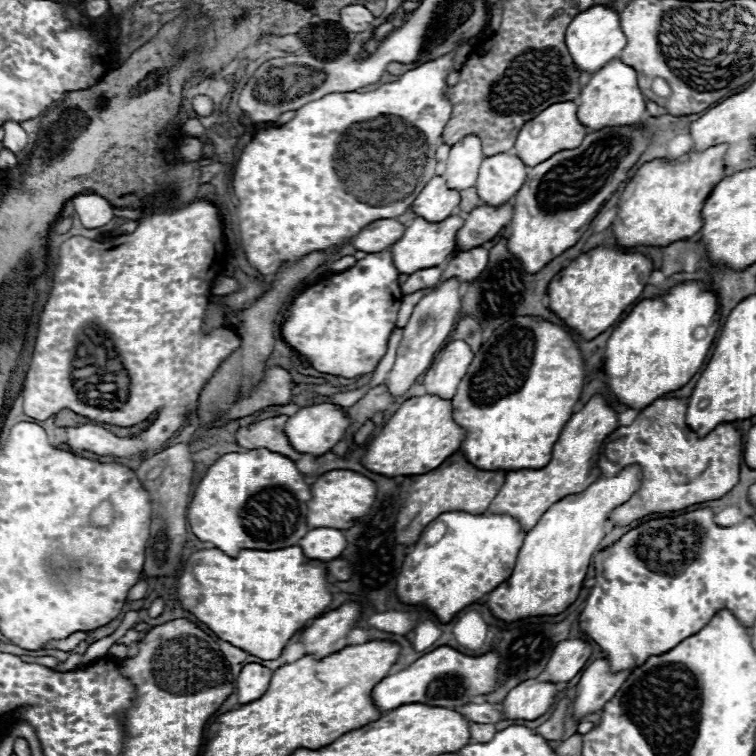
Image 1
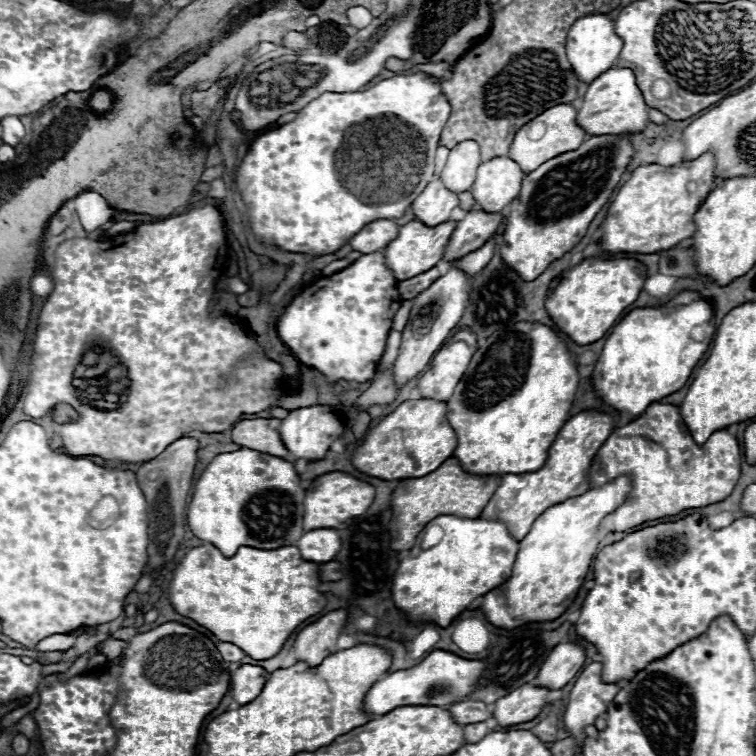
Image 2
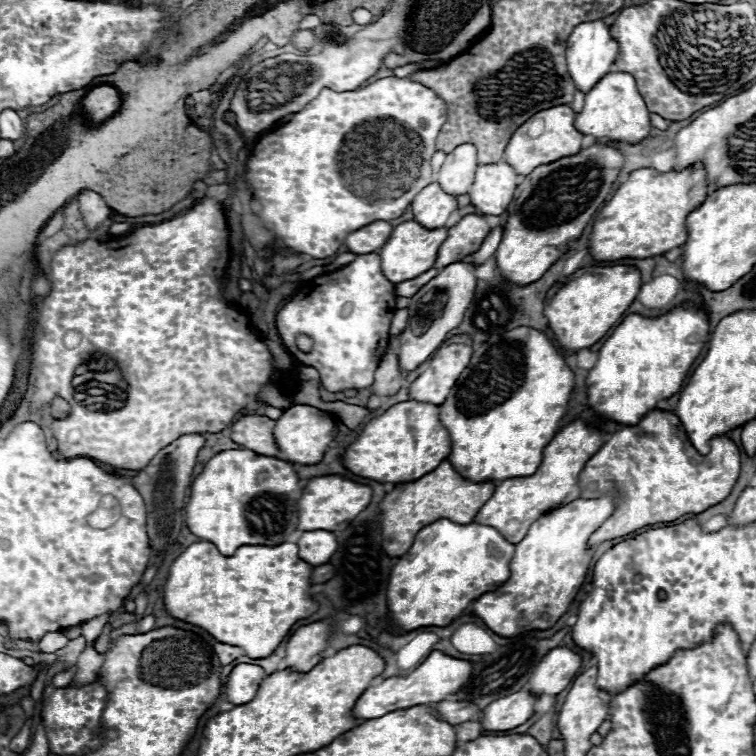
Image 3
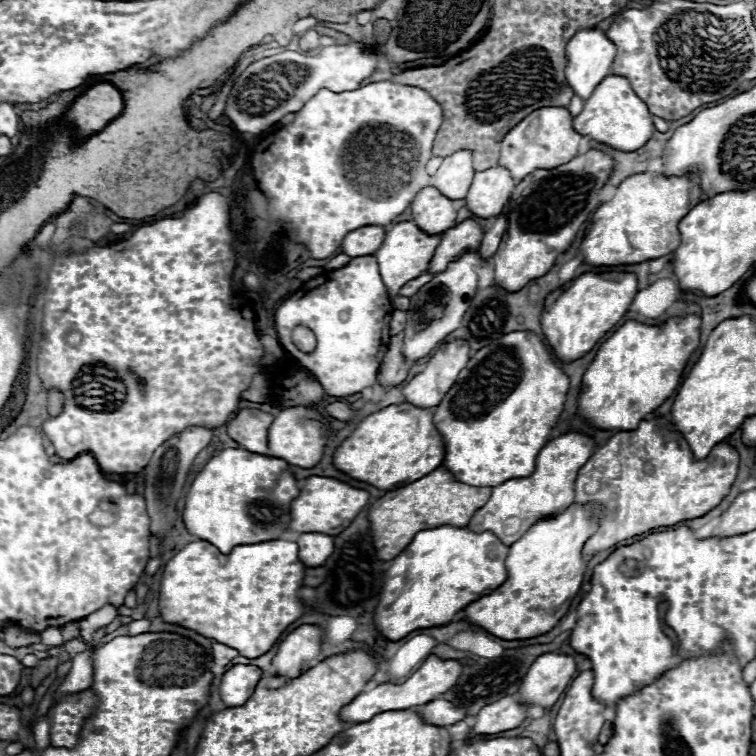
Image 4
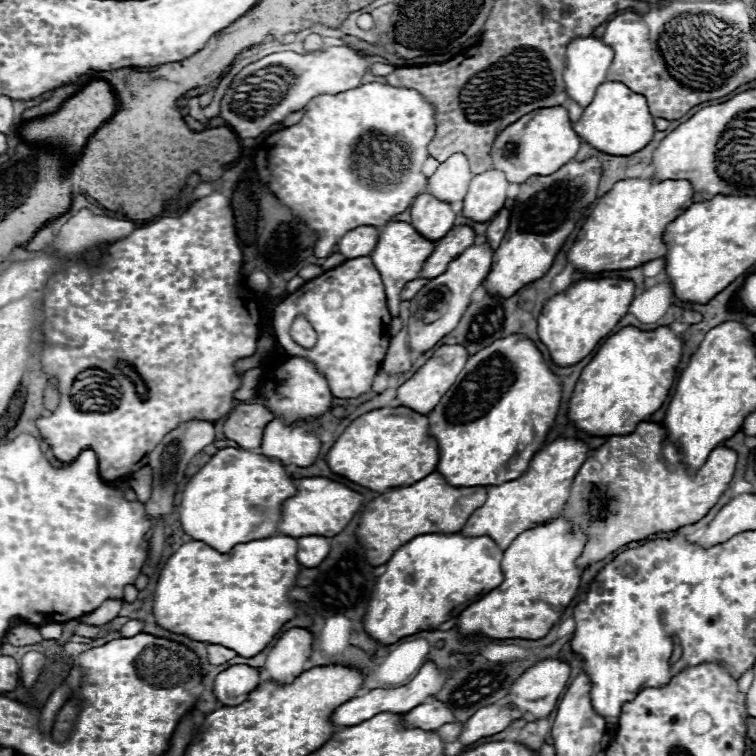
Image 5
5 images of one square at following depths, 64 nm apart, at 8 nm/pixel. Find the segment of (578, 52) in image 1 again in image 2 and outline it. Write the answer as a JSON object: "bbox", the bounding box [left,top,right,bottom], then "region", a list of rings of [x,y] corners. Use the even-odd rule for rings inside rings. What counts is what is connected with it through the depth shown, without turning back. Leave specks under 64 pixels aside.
{"bbox":[566,14,624,84],"region":[[[594,14],[594,16],[584,16],[576,20],[568,32],[566,52],[578,80],[584,84],[590,84],[594,82],[594,78],[598,78],[598,74],[610,70],[610,66],[614,66],[618,60],[622,44],[624,42],[614,34],[614,22],[608,16]]]}

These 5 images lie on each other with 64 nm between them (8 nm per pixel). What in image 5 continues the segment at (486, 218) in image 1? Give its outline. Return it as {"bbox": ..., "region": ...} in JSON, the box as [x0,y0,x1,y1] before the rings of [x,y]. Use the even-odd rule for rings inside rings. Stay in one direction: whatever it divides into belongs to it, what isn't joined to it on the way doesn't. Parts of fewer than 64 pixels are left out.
{"bbox":[420,226,476,280],"region":[[[460,226],[460,228],[450,230],[442,240],[436,242],[434,252],[422,264],[420,278],[426,278],[426,280],[436,278],[438,274],[442,274],[442,270],[446,270],[448,262],[458,258],[458,254],[462,254],[462,250],[466,250],[466,246],[472,246],[474,242],[476,242],[474,230],[468,226]]]}

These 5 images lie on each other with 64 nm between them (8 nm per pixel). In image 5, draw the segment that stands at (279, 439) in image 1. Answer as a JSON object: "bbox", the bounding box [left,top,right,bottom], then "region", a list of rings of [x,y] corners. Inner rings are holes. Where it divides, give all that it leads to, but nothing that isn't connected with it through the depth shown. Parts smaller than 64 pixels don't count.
{"bbox":[224,404,274,448],"region":[[[240,404],[232,408],[224,422],[226,438],[234,440],[240,448],[258,448],[264,428],[272,422],[274,416],[260,404]]]}

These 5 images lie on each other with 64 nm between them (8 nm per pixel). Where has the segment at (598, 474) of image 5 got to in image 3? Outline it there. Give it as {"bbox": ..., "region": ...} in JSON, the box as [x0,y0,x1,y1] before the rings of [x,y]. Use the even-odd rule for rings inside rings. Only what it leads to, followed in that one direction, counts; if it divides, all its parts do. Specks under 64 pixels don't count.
{"bbox":[578,410,740,546],"region":[[[650,410],[636,426],[624,426],[612,434],[590,462],[586,462],[578,478],[580,498],[614,494],[614,512],[590,536],[588,546],[634,534],[650,524],[674,522],[684,514],[700,514],[720,504],[732,492],[738,474],[740,452],[730,438],[714,438],[710,452],[702,456],[690,444],[680,420],[672,412]]]}

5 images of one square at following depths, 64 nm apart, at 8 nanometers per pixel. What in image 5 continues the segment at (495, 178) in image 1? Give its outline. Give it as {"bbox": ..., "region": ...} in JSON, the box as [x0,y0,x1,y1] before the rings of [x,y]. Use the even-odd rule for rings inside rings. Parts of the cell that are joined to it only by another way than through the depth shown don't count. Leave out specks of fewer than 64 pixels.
{"bbox":[462,170,508,224],"region":[[[488,170],[474,176],[464,198],[462,216],[476,224],[492,220],[506,202],[506,188],[508,182],[502,172]]]}

